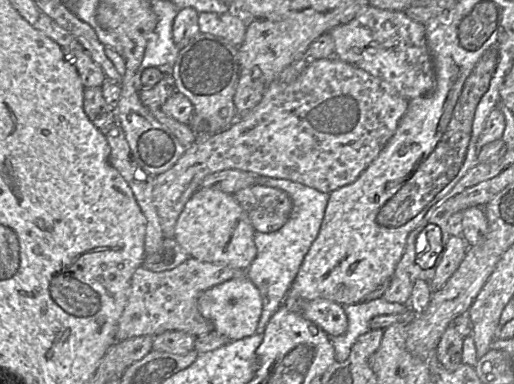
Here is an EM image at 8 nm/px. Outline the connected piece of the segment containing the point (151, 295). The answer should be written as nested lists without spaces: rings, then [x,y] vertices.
[[[192,257],[177,267],[153,272],[138,267],[132,275],[128,301],[118,321],[115,341],[137,336],[157,336],[167,331],[181,331],[195,337],[211,332],[213,324],[198,310],[197,301],[202,292],[231,280],[246,271],[202,262]]]

